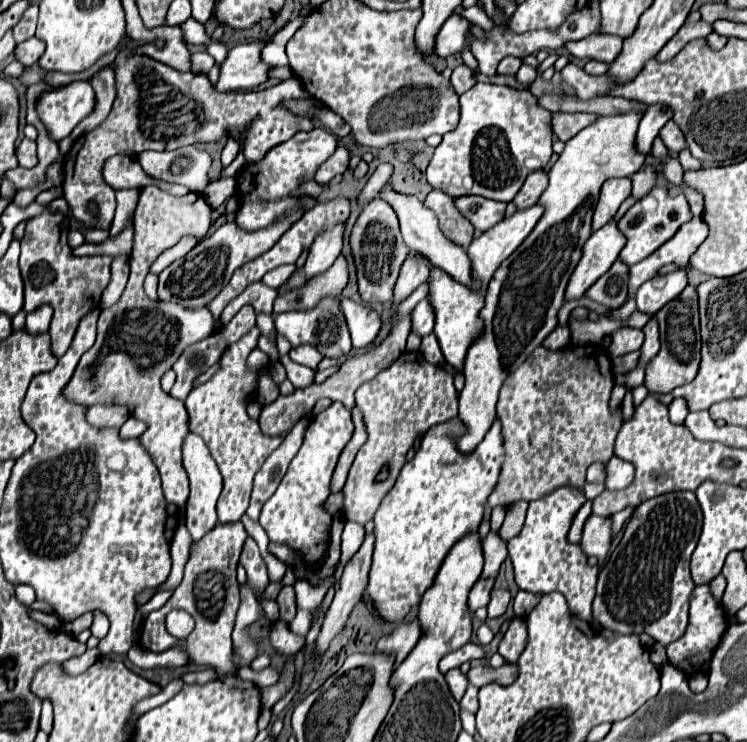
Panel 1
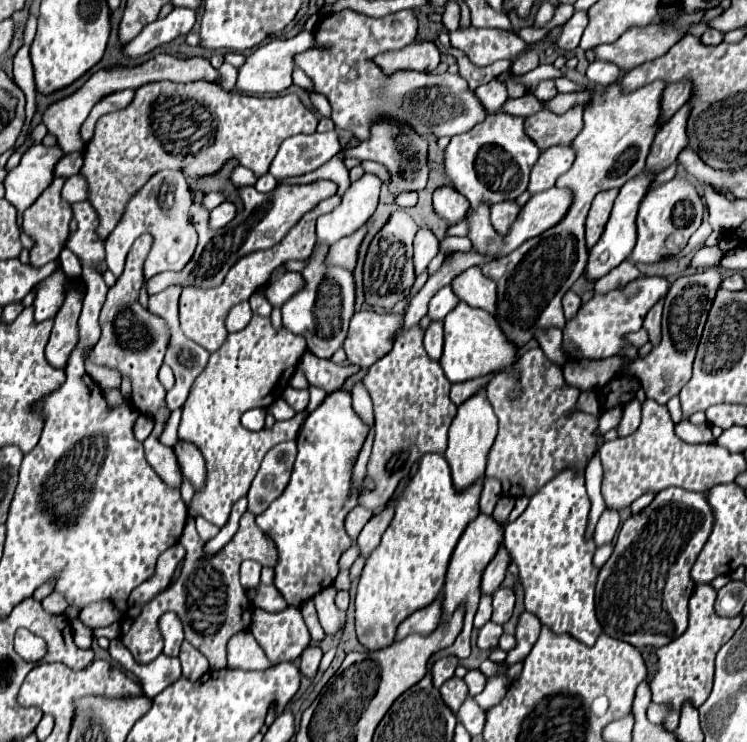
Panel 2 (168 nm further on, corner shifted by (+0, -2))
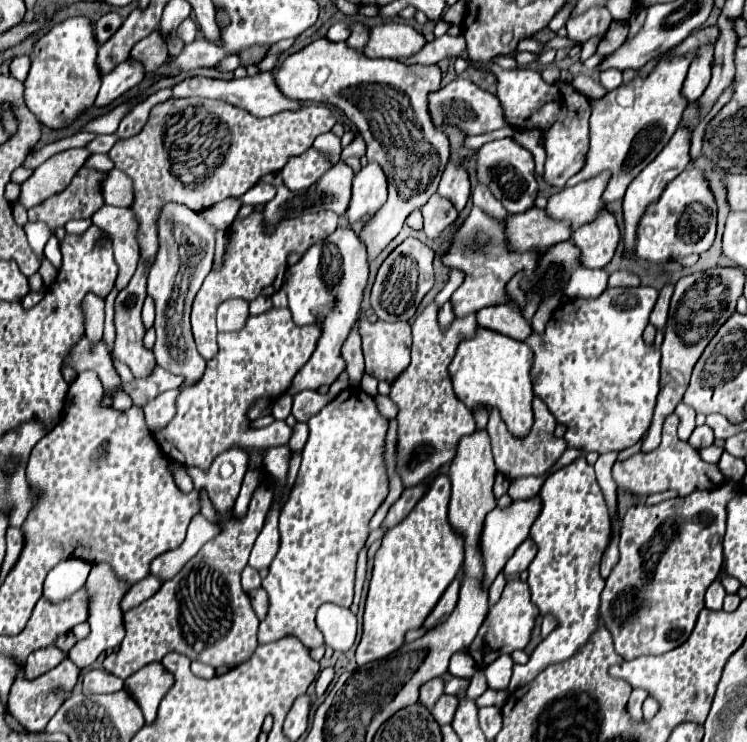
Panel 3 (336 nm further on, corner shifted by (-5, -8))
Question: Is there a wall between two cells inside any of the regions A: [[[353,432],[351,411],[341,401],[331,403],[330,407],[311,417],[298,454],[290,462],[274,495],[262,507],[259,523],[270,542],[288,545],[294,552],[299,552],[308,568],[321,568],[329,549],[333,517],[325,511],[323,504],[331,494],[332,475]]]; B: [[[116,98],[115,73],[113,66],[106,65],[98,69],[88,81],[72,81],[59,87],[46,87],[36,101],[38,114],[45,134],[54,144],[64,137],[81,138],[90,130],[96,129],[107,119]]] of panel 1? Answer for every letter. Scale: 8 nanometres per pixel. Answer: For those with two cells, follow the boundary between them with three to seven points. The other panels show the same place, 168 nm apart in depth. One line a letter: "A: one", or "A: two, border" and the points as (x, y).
A: one
B: two, border (86, 82), (94, 91), (95, 104), (93, 110), (69, 135)

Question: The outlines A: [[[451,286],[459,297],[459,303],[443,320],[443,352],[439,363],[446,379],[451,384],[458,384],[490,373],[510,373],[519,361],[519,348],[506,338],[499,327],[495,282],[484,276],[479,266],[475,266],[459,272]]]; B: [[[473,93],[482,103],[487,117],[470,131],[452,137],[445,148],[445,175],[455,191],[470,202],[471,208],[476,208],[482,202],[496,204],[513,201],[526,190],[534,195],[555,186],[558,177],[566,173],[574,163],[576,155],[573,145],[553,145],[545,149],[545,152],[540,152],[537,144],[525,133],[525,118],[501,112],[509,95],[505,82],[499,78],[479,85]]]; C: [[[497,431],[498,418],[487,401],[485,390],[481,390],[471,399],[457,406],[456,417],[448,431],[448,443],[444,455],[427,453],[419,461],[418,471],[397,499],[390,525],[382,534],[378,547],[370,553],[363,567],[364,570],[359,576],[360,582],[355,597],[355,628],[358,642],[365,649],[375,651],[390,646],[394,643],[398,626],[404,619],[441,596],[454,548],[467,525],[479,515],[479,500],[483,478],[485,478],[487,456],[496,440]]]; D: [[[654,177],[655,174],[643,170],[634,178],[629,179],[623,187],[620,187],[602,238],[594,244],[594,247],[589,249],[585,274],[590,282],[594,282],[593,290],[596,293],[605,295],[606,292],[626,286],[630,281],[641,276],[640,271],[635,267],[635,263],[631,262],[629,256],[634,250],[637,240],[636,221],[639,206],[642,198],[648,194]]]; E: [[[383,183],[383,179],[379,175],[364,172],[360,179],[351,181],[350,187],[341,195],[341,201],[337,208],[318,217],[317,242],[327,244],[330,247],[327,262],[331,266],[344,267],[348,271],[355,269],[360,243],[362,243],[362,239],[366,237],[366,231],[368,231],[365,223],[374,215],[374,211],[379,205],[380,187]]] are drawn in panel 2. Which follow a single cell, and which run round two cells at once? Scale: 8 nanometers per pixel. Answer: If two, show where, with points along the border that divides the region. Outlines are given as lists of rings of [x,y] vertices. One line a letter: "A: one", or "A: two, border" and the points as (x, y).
A: two, border (459, 300), (463, 300), (470, 306), (483, 308), (495, 315)
B: two, border (541, 152), (531, 166), (527, 189)
C: two, border (443, 455), (450, 470), (451, 483), (457, 490), (461, 490), (477, 480), (482, 480)
D: two, border (629, 259), (625, 259), (611, 268), (595, 282)
E: two, border (365, 224), (362, 224), (351, 233), (342, 236), (330, 247)

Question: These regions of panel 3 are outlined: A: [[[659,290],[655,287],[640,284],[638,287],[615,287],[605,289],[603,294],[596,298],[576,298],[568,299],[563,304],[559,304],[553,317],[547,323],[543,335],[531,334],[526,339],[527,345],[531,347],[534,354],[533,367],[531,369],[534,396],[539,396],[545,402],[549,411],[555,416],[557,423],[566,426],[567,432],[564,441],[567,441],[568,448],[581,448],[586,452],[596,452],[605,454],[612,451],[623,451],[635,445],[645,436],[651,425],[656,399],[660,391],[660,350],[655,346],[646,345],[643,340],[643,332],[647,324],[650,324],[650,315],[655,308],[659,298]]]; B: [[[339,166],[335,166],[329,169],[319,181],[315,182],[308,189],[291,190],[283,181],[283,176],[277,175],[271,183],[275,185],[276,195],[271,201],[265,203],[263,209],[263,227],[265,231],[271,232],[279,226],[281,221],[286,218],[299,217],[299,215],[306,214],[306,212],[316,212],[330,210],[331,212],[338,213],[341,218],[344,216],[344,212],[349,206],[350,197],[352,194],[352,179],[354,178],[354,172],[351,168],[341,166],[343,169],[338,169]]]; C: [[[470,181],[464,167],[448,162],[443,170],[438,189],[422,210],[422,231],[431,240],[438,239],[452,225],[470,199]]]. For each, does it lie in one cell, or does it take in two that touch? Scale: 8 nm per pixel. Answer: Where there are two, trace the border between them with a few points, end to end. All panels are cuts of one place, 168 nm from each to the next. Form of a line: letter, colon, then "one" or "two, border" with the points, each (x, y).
A: one
B: one
C: two, border (436, 191), (440, 196), (446, 198), (458, 211)

